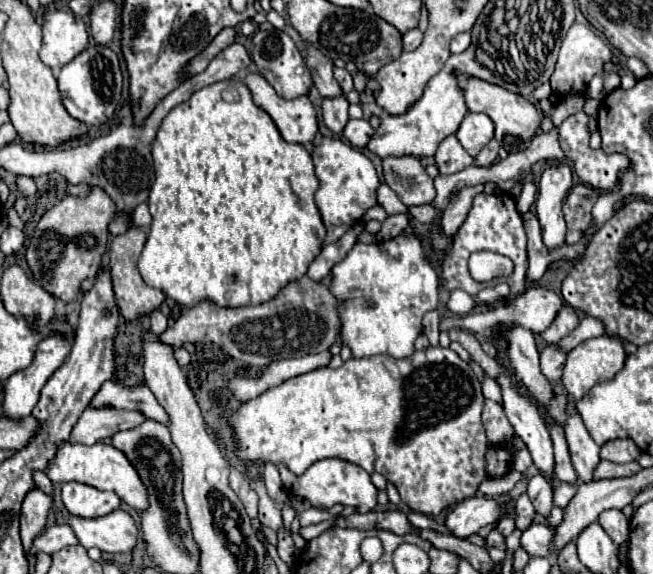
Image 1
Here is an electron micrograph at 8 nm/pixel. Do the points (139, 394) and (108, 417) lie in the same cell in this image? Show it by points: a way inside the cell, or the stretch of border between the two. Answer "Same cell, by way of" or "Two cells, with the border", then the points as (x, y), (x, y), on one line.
Two cells, with the border (90, 406), (96, 409), (112, 406), (114, 407), (114, 409), (137, 411), (141, 412), (141, 414), (143, 416), (146, 416), (147, 418)

